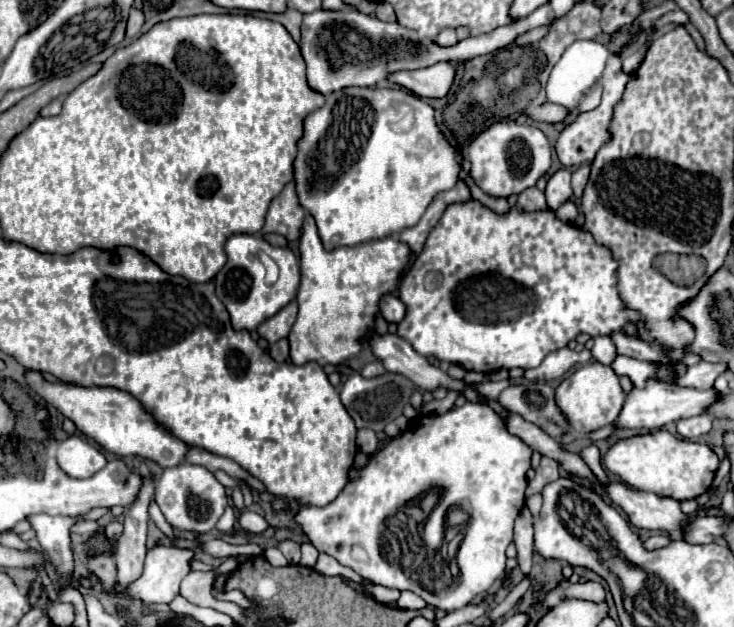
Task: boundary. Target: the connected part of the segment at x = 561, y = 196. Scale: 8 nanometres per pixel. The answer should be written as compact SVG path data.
M565 168L555 172L547 182L545 196L547 196L547 204L549 204L551 210L555 210L563 202L567 202L573 196L573 192L571 192L571 172L565 170Z

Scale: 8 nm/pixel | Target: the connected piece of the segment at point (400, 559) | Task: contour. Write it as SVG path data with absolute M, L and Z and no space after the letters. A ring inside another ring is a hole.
M465 402L459 408L453 408L441 416L417 416L411 420L413 424L407 426L407 430L403 432L403 436L391 440L381 452L371 456L371 462L361 468L361 470L351 470L349 472L349 484L345 486L345 490L337 496L337 500L333 500L329 506L325 508L309 508L309 506L299 506L299 512L295 514L295 520L301 524L303 532L307 534L307 538L311 540L311 544L319 550L325 552L329 556L333 556L335 560L339 560L343 566L353 568L359 576L373 580L375 584L387 586L387 588L397 588L397 590L411 590L417 596L421 596L429 606L439 608L439 610L459 610L465 608L467 604L473 602L473 598L477 598L479 594L487 592L489 588L495 586L495 582L501 580L503 572L505 572L505 548L511 544L513 540L513 520L519 516L523 504L525 504L525 486L527 486L527 470L531 468L531 454L533 450L519 438L513 436L507 430L507 422L487 404L481 402ZM457 506L461 508L467 516L467 530L465 530L465 538L461 542L461 548L457 552L457 566L455 568L441 568L437 560L431 560L433 554L443 546L443 538L445 538L445 522L447 522L447 512Z

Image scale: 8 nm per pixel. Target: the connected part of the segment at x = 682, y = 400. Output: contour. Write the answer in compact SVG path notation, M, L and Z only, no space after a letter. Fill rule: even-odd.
M647 380L643 388L633 386L631 392L625 398L623 410L617 416L617 420L613 422L613 426L617 430L621 428L647 428L647 430L661 430L665 424L669 422L677 422L683 418L691 418L697 416L701 412L705 412L705 404L709 404L709 400L713 400L713 390L695 390L695 388L681 388L675 384L665 384L659 380Z

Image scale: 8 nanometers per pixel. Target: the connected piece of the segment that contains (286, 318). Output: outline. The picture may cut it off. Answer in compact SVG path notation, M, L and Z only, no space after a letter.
M291 300L283 310L279 310L275 316L271 316L269 320L265 320L257 332L261 338L265 338L267 342L277 342L281 338L287 338L293 320L297 318L297 300Z

